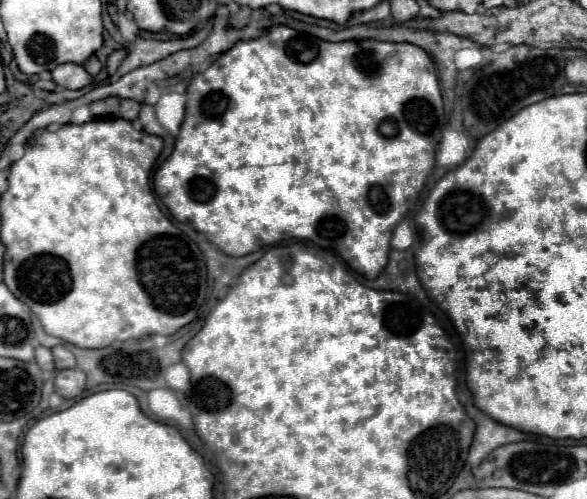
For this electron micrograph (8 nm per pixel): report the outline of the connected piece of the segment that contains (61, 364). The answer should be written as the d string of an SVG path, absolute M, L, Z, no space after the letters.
M55 346L53 348L53 356L55 356L55 366L57 370L63 370L63 368L75 368L77 360L73 356L73 352L65 346Z

